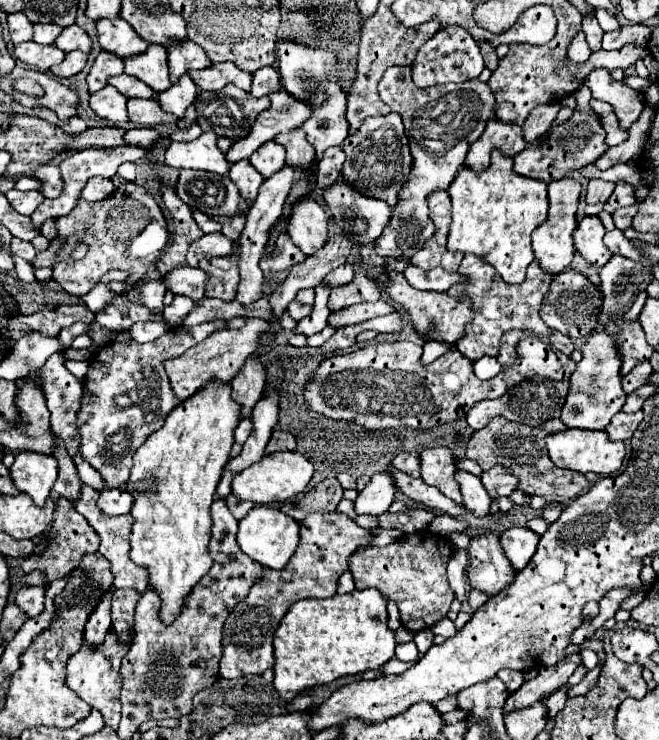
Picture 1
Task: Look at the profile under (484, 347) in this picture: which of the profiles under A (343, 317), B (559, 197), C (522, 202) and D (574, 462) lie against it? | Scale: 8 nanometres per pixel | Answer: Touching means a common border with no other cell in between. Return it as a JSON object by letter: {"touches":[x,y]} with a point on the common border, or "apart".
{"A":"apart","B":{"touches":[543,268]},"C":{"touches":[496,269]},"D":"apart"}

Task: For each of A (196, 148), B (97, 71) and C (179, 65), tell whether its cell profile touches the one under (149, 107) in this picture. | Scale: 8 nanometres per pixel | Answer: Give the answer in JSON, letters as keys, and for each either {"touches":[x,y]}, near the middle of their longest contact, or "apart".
{"A":"apart","B":"apart","C":"apart"}

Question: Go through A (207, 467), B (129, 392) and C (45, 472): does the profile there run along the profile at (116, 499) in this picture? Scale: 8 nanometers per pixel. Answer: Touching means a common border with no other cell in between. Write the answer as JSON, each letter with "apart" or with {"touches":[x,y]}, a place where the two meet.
{"A":{"touches":[132,497]},"B":{"touches":[113,488]},"C":"apart"}

